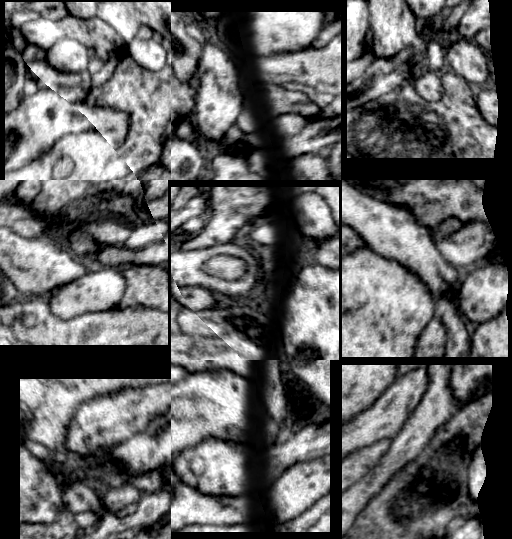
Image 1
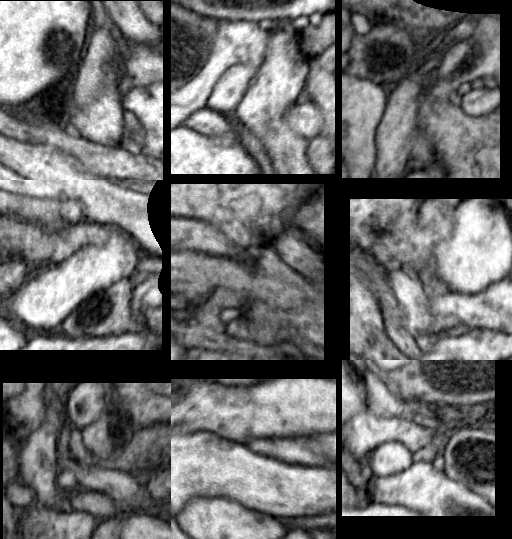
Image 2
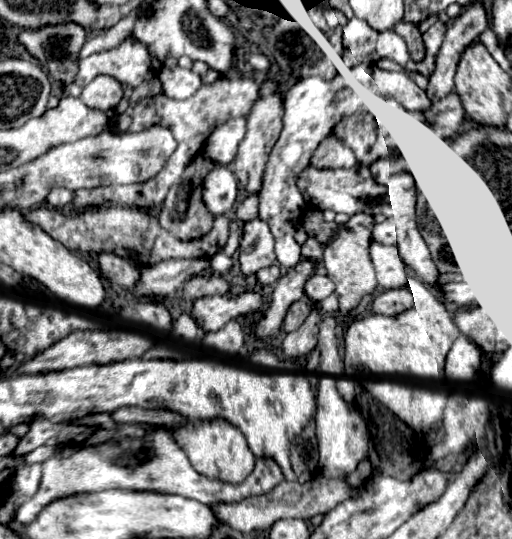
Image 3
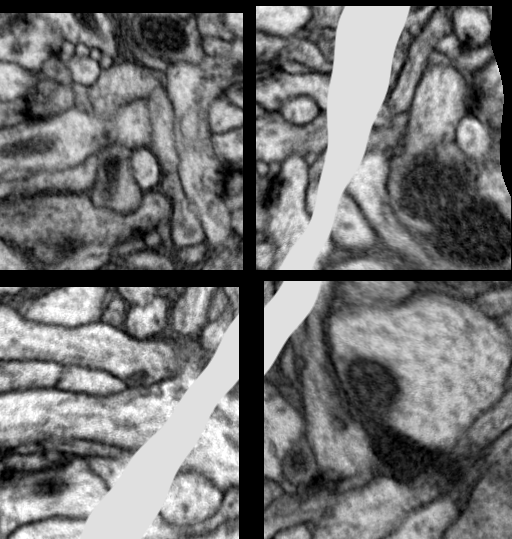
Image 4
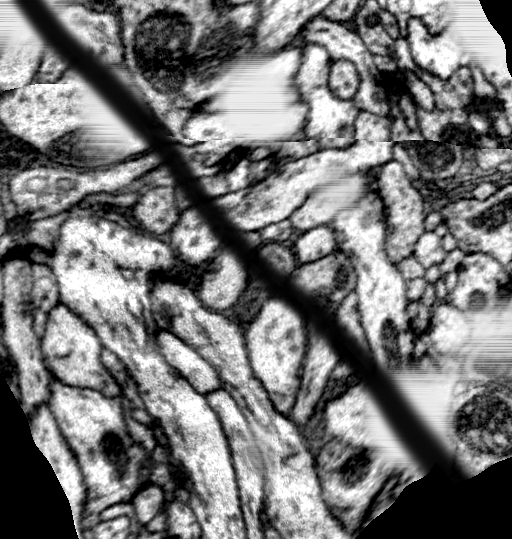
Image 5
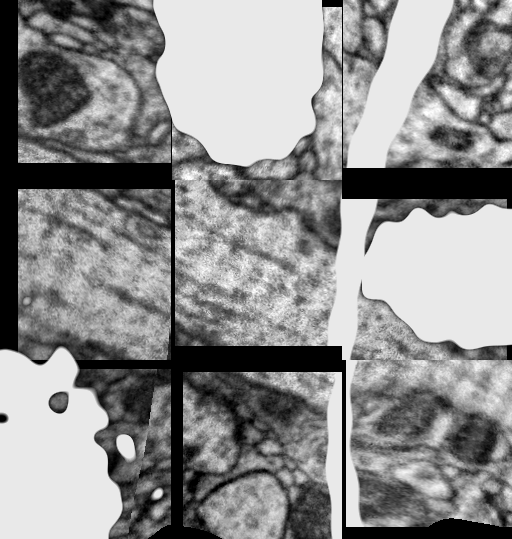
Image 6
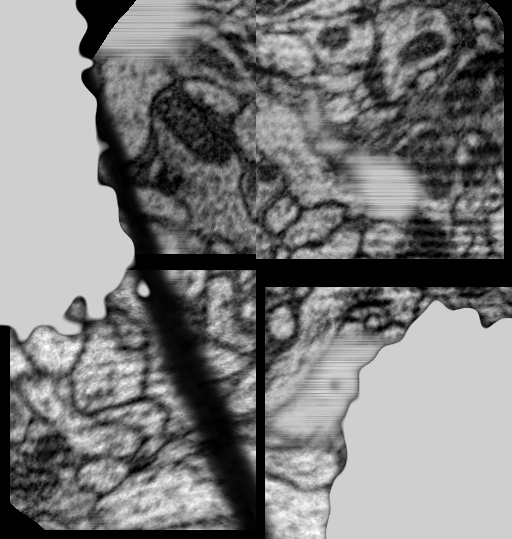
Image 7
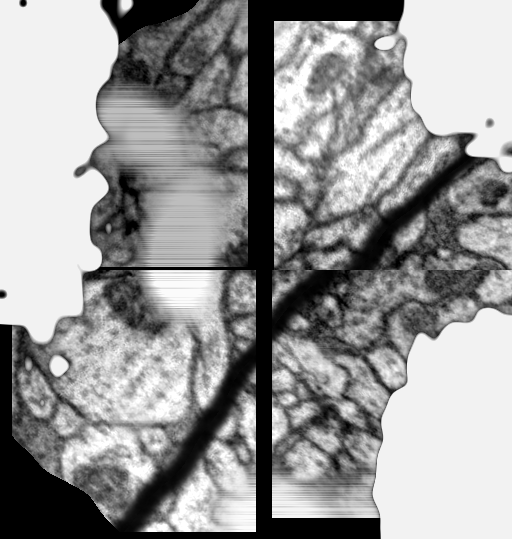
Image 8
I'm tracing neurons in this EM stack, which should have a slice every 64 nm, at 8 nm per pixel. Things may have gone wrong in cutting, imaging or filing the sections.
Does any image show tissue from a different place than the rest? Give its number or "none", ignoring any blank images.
6

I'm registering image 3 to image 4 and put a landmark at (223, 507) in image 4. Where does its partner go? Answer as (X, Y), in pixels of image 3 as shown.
(253, 479)

